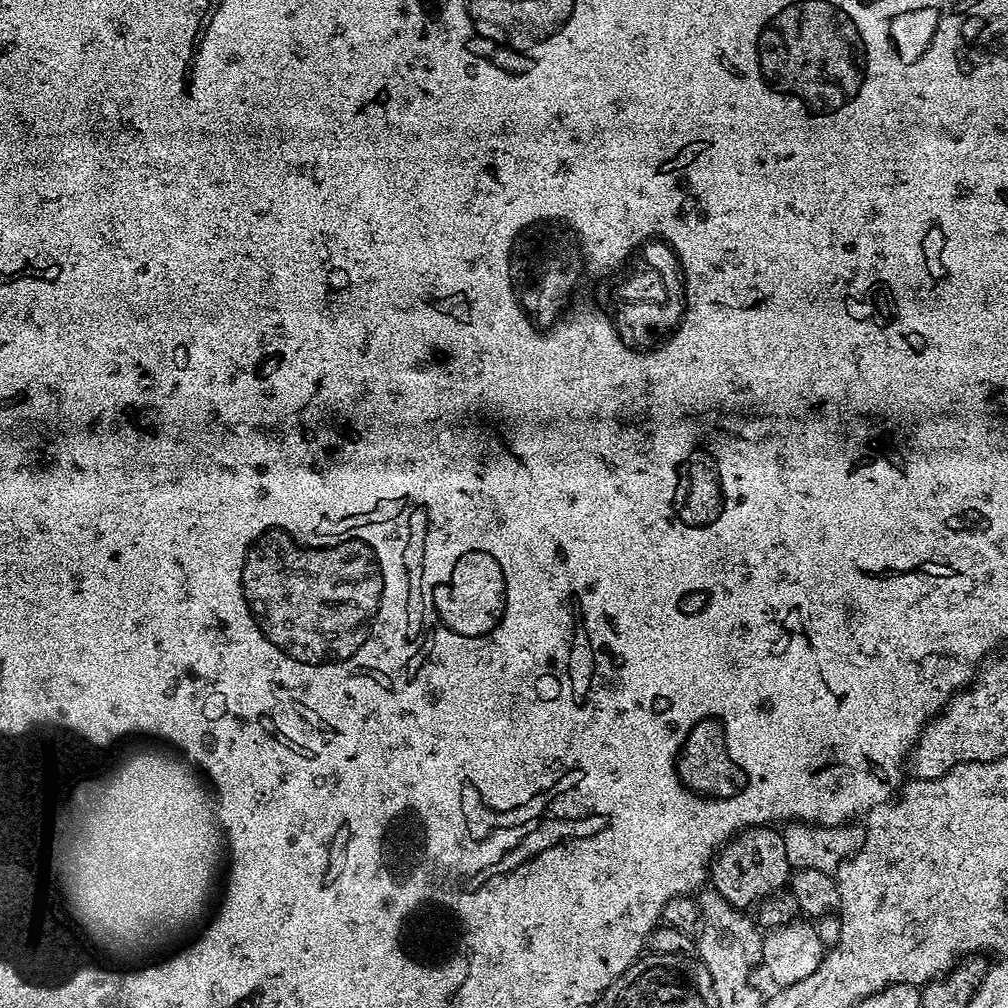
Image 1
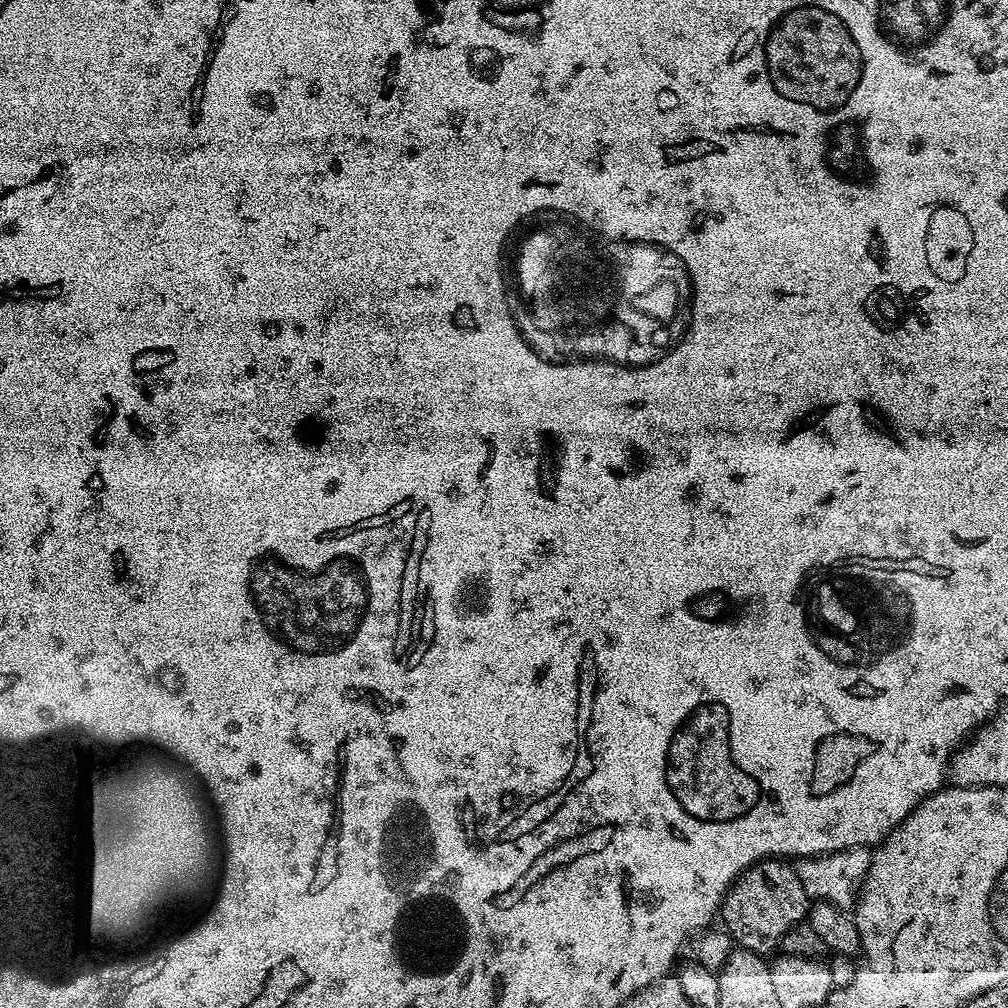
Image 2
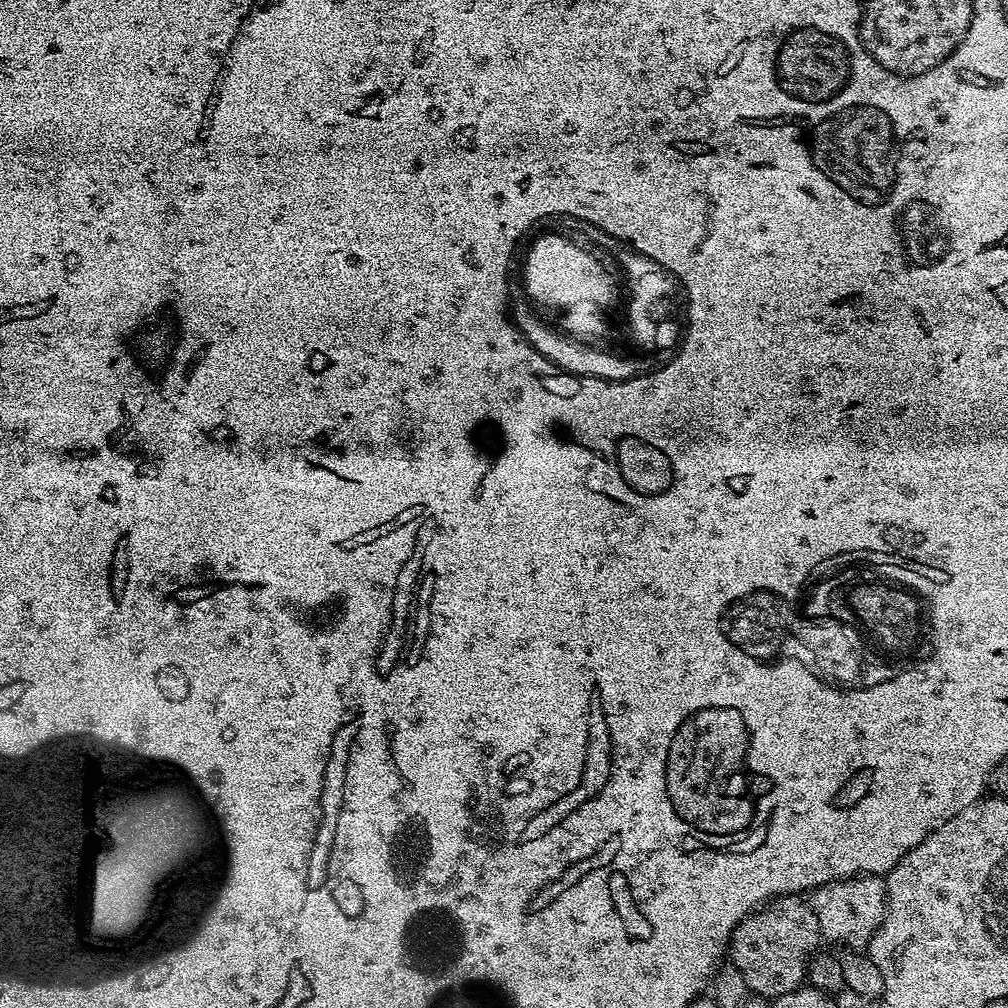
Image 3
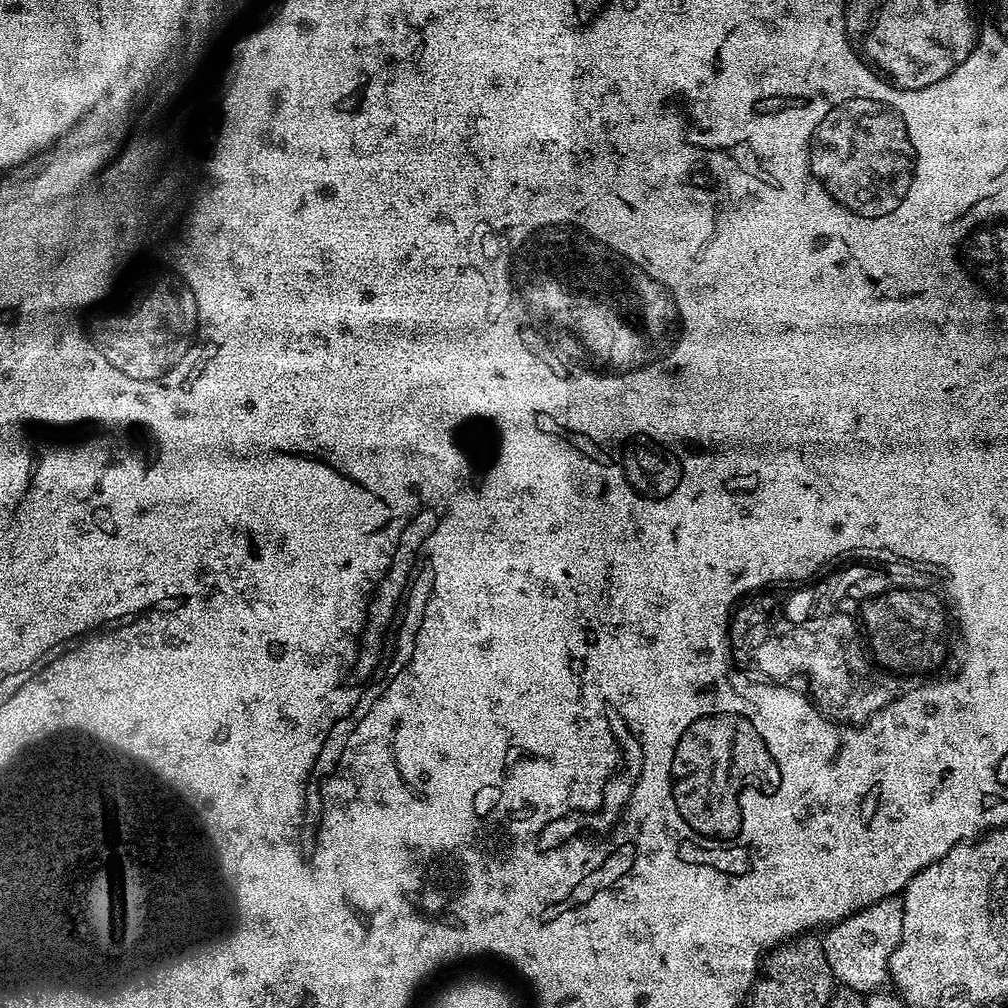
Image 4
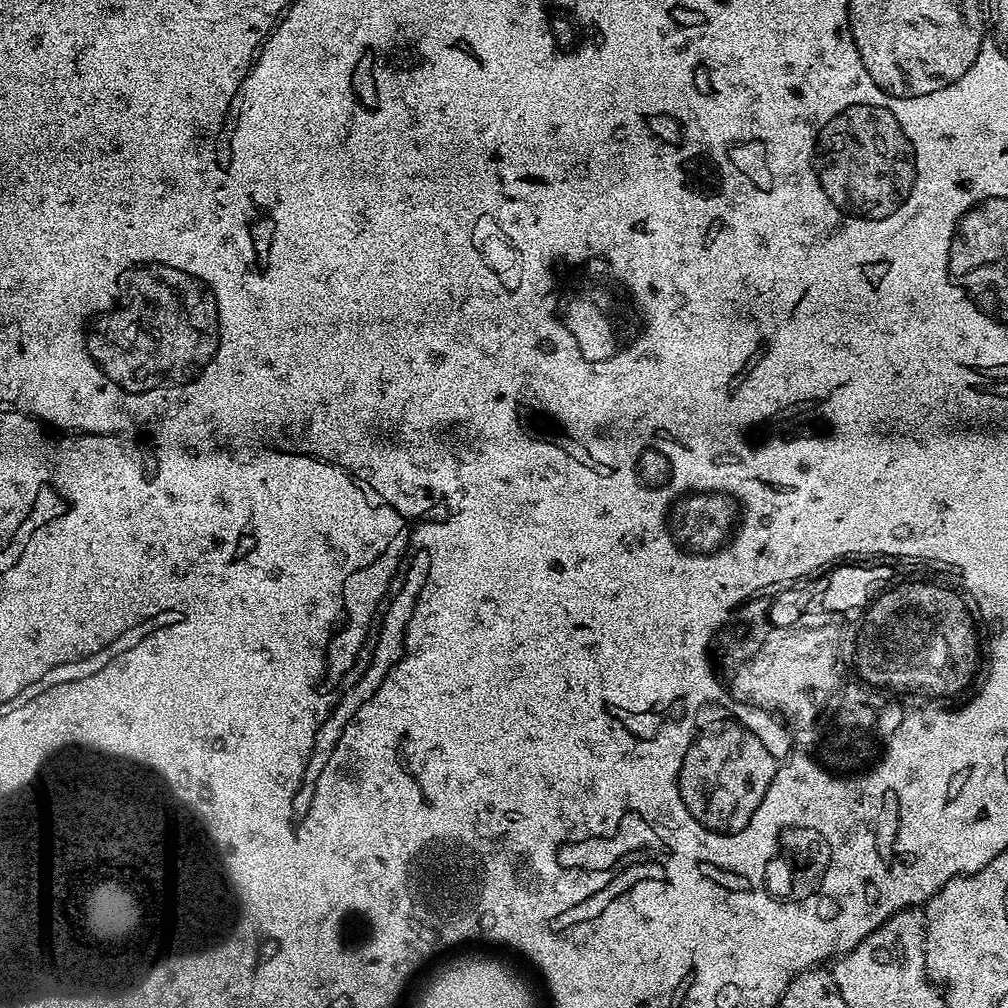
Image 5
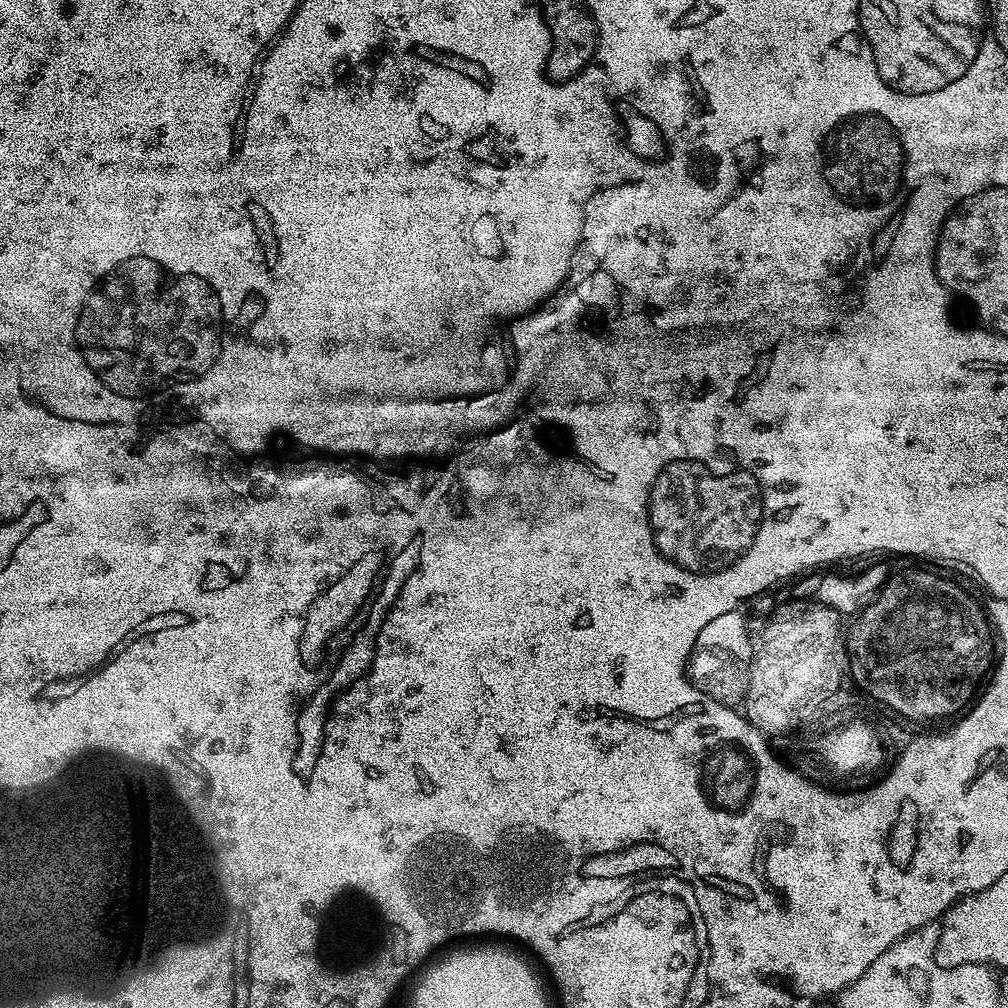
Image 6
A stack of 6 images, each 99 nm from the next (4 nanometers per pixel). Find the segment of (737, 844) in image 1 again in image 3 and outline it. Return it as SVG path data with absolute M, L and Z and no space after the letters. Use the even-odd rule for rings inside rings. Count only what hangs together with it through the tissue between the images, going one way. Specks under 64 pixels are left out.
M803 895L778 896L767 906L761 907L755 914L745 918L732 931L730 941L730 960L744 976L749 993L757 997L775 1001L777 996L785 996L795 992L805 983L808 965L817 955L816 947L822 944L818 914L814 914L811 903Z

